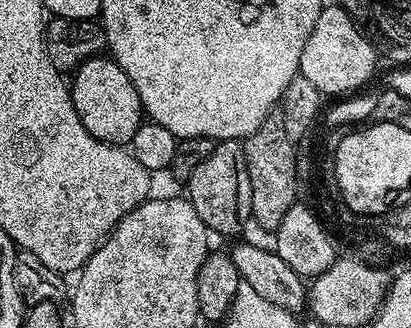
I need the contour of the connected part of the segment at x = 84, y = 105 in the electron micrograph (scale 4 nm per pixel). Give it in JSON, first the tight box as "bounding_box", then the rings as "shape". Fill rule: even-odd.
{"bounding_box":[69,54,145,145],"shape":[[[100,54],[79,65],[72,76],[75,77],[70,77],[69,87],[73,110],[77,110],[77,118],[81,118],[85,130],[106,144],[130,145],[133,134],[137,134],[139,125],[144,123],[145,113],[137,86],[129,82],[129,74],[125,74],[110,55]]]}

